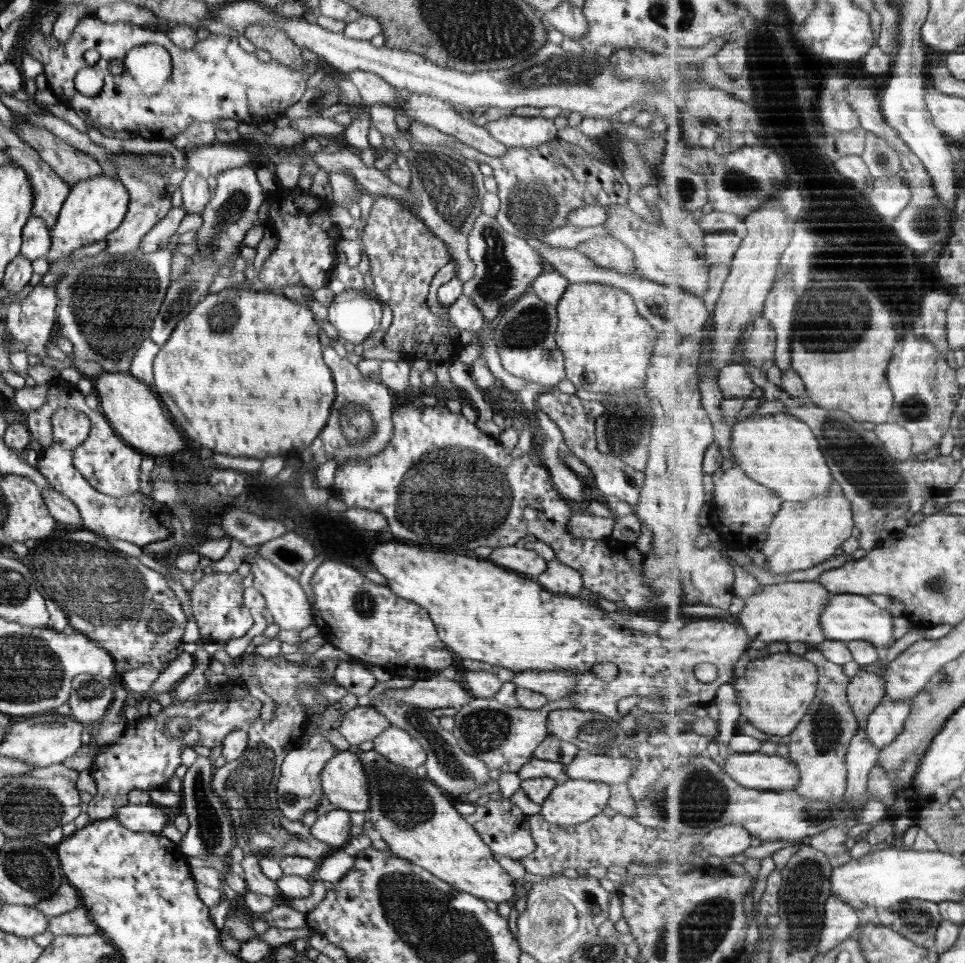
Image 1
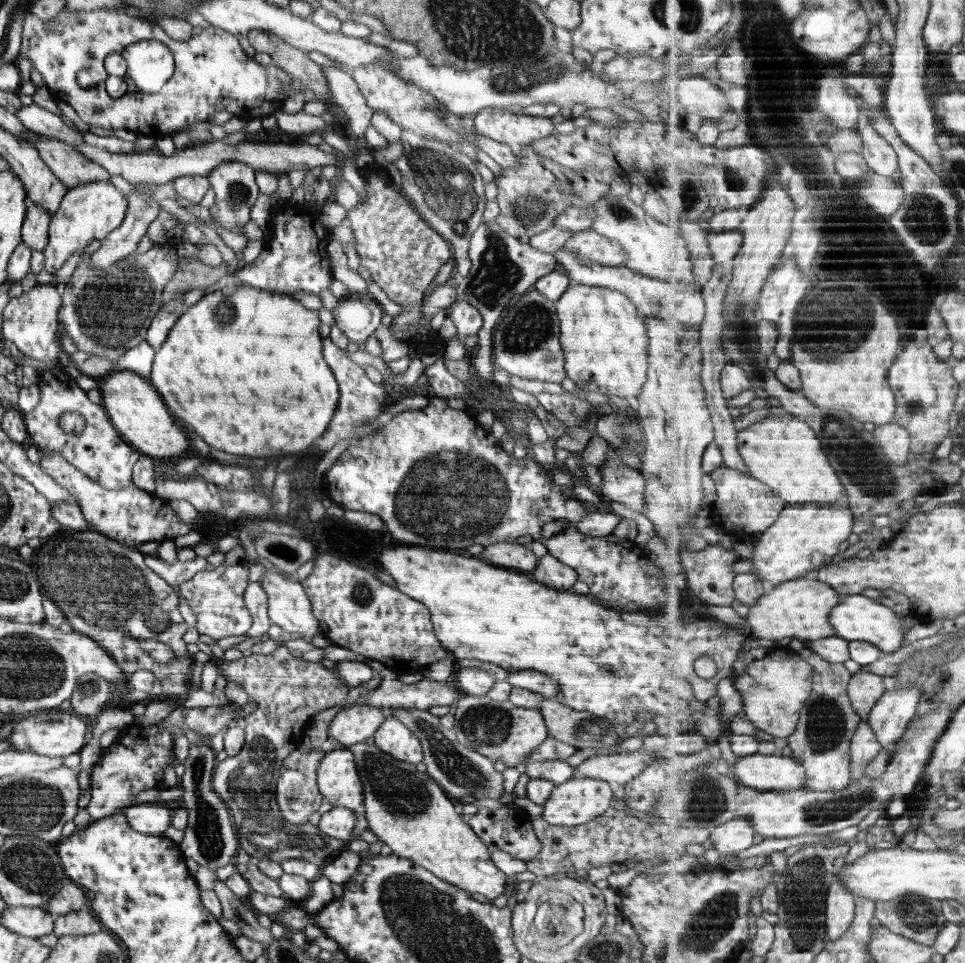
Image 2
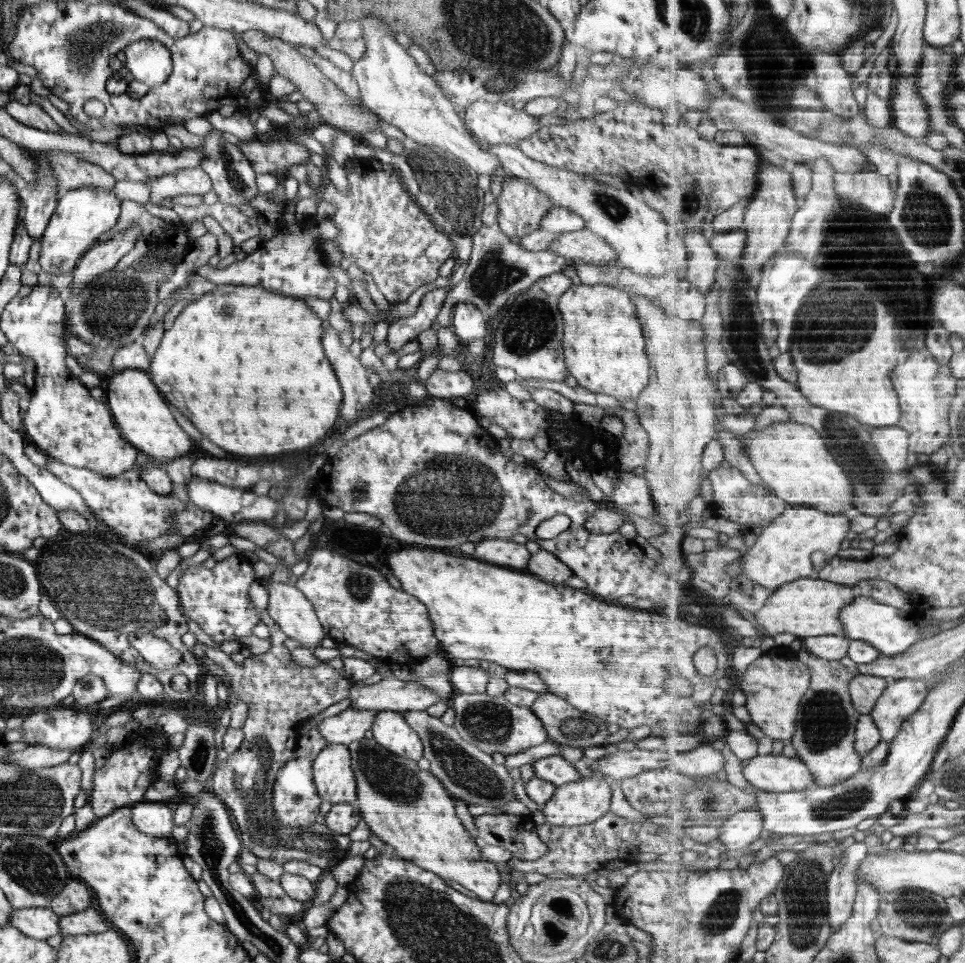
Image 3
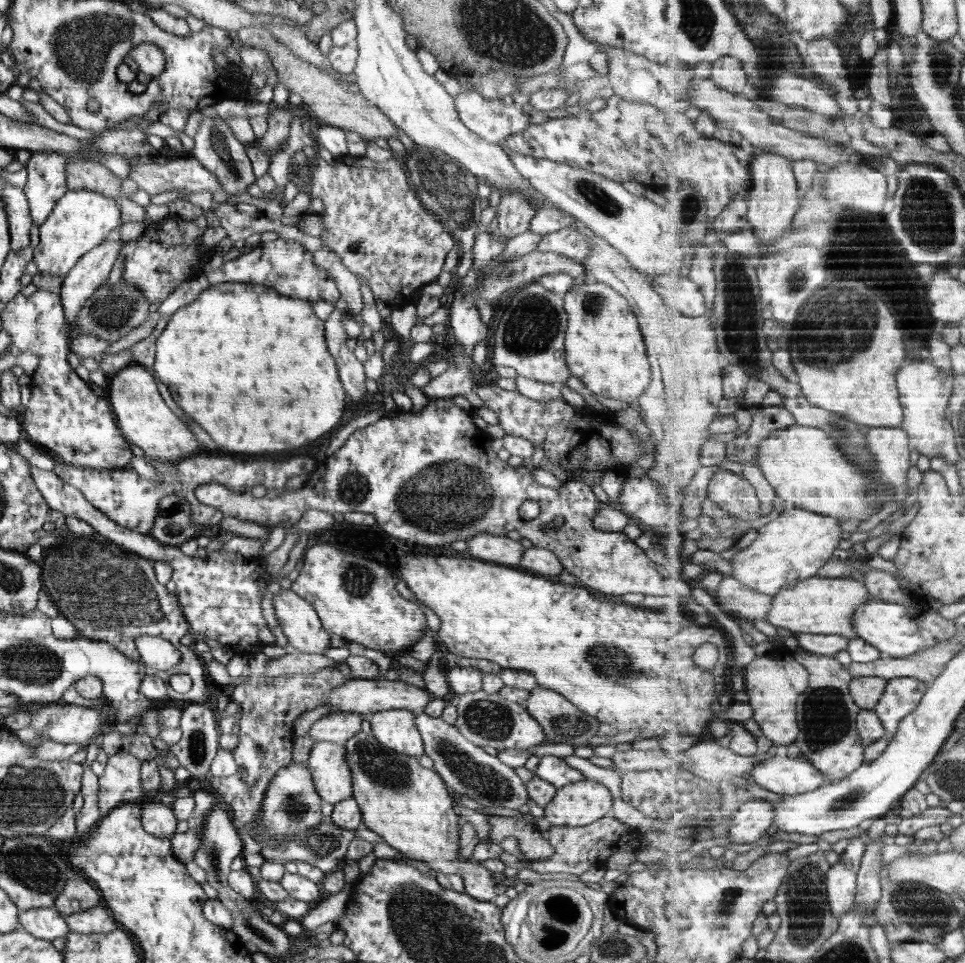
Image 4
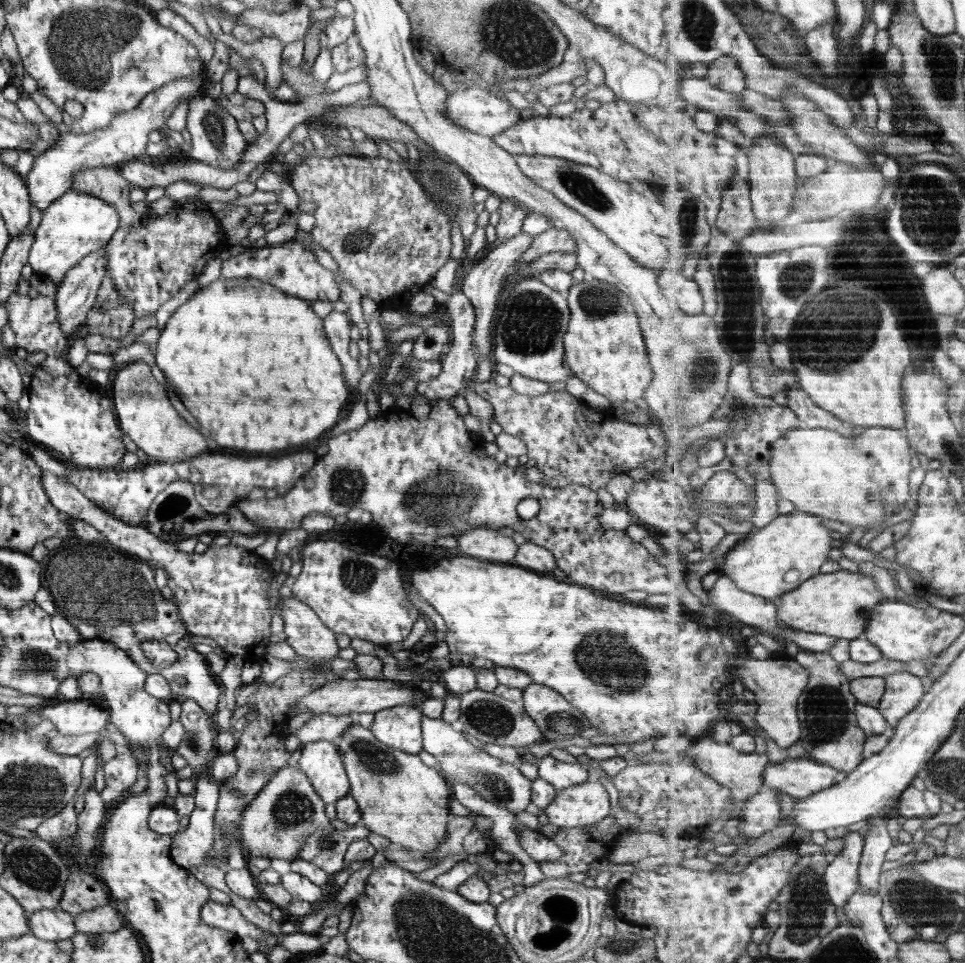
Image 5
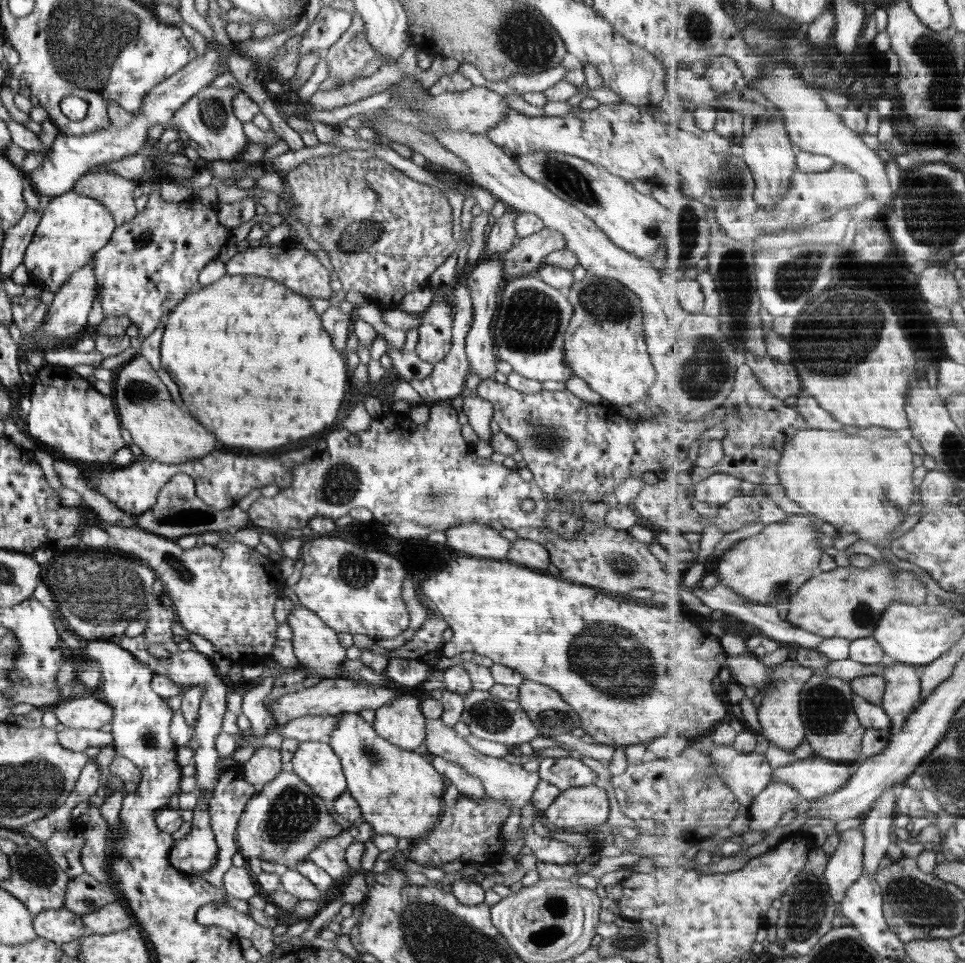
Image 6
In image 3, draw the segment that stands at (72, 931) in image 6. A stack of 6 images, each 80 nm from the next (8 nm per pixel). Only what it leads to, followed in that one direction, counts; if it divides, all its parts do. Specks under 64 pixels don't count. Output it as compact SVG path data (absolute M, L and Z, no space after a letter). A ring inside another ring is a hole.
M50 907L24 908L12 910L8 925L30 938L46 941L60 933L58 920L59 916Z

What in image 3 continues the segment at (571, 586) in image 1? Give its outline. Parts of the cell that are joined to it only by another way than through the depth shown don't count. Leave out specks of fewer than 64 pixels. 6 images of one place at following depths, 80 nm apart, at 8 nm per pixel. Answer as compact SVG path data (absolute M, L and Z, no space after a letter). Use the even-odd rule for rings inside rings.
M542 548L530 555L525 571L553 585L565 584L566 580L574 575L572 570L556 557L554 553Z

